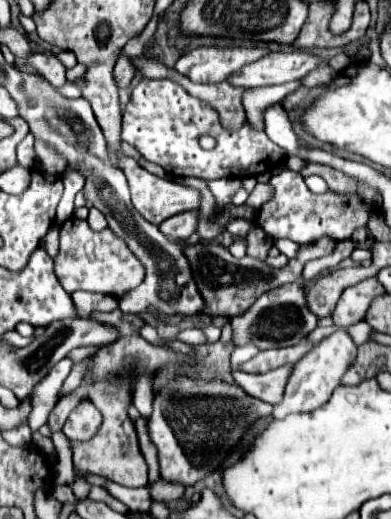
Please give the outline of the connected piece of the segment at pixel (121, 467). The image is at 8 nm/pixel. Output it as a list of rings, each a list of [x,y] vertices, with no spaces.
[[[120,337],[118,341],[100,347],[92,355],[92,369],[90,369],[88,377],[84,379],[84,383],[80,387],[76,387],[74,391],[60,397],[60,401],[56,403],[56,407],[52,409],[52,413],[48,417],[48,427],[52,433],[60,431],[67,416],[80,403],[80,397],[88,397],[100,409],[104,421],[102,421],[96,437],[92,437],[90,441],[82,441],[82,443],[70,441],[72,455],[74,455],[74,467],[80,473],[96,473],[96,475],[106,477],[114,483],[124,485],[124,487],[146,487],[148,485],[148,473],[146,473],[146,465],[144,465],[146,461],[144,461],[140,447],[138,447],[134,421],[128,417],[128,407],[132,405],[132,387],[128,383],[112,383],[112,373],[118,371],[128,357],[134,361],[134,365],[132,365],[134,373],[152,373],[154,375],[168,363],[196,365],[194,359],[190,359],[188,355],[174,353],[164,347],[156,347],[142,337]]]

